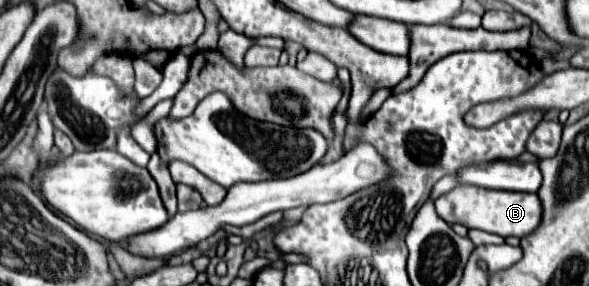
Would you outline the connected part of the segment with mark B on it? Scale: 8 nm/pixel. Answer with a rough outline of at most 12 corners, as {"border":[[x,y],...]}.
{"border":[[457,185],[435,199],[449,225],[525,237],[537,193]]}

